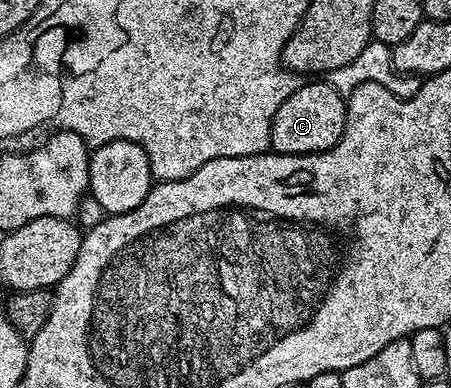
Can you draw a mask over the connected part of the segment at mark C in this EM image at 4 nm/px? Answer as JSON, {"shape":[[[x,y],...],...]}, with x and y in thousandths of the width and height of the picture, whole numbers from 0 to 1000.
{"shape":[[[734,209],[659,219],[608,299],[601,384],[614,397],[714,397],[745,379],[749,361],[763,348],[763,322],[769,314],[765,245],[749,240]]]}

